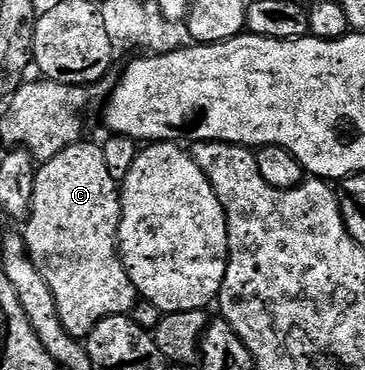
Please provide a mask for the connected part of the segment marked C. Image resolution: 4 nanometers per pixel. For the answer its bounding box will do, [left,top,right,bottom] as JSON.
[22,141,138,340]

